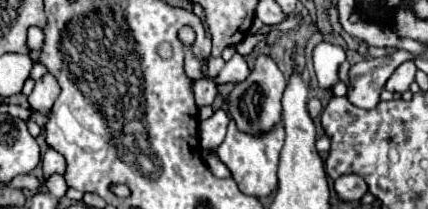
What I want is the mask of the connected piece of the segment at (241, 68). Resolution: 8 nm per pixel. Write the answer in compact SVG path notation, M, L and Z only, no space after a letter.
M236 52L232 56L232 60L228 60L226 66L220 70L220 74L214 78L214 84L216 86L236 84L236 82L244 82L248 76L250 76L250 68L248 68L246 60Z

